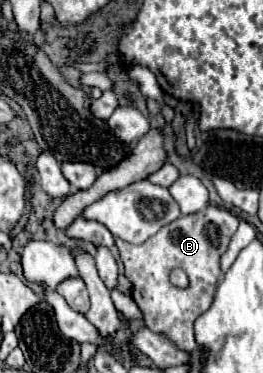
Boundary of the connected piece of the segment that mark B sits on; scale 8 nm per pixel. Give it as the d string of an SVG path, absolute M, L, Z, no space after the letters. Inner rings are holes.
M207 206L195 214L177 218L175 222L163 226L155 236L135 246L125 240L115 240L121 260L125 264L125 276L133 284L133 300L145 316L145 324L151 332L163 334L181 350L197 350L193 336L193 322L203 314L215 296L215 284L221 276L219 258L227 250L233 234L237 232L239 218L225 208ZM173 268L185 270L189 286L177 288L171 284L169 274Z

